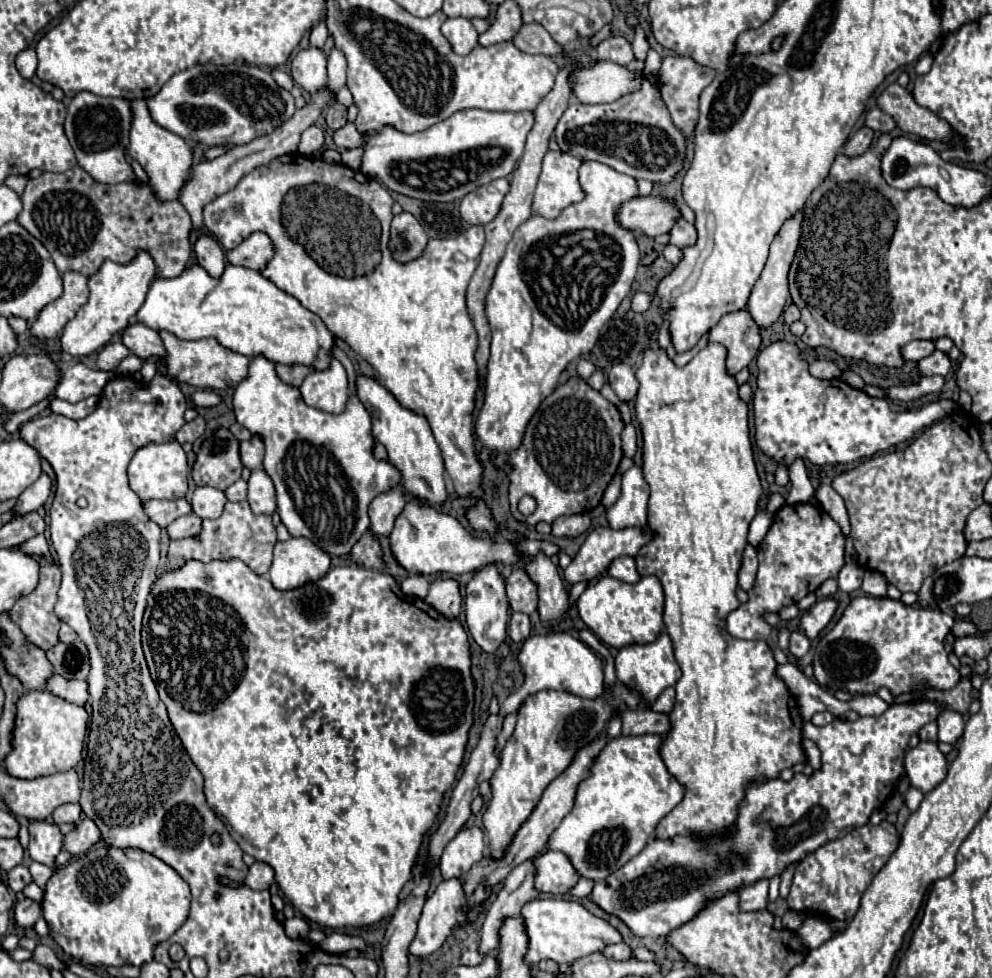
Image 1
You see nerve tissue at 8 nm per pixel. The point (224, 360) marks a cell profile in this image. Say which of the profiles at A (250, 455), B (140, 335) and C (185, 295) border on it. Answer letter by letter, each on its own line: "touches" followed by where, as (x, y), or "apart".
A: apart
B: touches (163, 345)
C: touches (205, 338)

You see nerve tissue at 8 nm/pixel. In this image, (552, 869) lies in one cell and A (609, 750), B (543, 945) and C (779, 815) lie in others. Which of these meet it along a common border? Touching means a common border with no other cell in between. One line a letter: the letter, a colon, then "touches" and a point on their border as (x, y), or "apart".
A: touches (567, 857)
B: touches (553, 896)
C: apart

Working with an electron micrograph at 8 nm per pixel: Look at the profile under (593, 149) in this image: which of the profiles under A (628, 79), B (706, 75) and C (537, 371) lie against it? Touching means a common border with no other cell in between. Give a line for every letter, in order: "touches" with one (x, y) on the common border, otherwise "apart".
A: touches (610, 101)
B: touches (669, 112)
C: touches (610, 168)

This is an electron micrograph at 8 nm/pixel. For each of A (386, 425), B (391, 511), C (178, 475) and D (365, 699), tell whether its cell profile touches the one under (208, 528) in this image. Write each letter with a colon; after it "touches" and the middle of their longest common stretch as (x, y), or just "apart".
A: apart
B: apart
C: apart
D: touches (215, 560)

